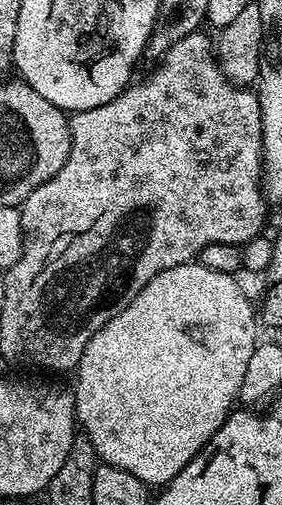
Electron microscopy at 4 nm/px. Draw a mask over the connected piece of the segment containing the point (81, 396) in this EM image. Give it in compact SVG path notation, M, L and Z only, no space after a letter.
M185 264L175 266L166 272L158 272L114 320L110 320L94 336L90 336L90 344L86 344L86 352L82 352L82 360L74 371L76 377L76 386L74 393L76 395L76 420L82 427L83 433L94 444L97 459L101 463L122 468L122 472L130 472L130 476L138 476L145 486L149 488L160 488L174 480L190 460L218 432L218 428L232 413L237 405L240 389L242 388L242 376L246 376L246 364L250 364L250 356L254 356L254 348L258 344L256 338L256 326L258 327L258 314L254 309L254 302L244 295L242 287L236 283L237 279L230 274L214 272L210 268L199 264Z

